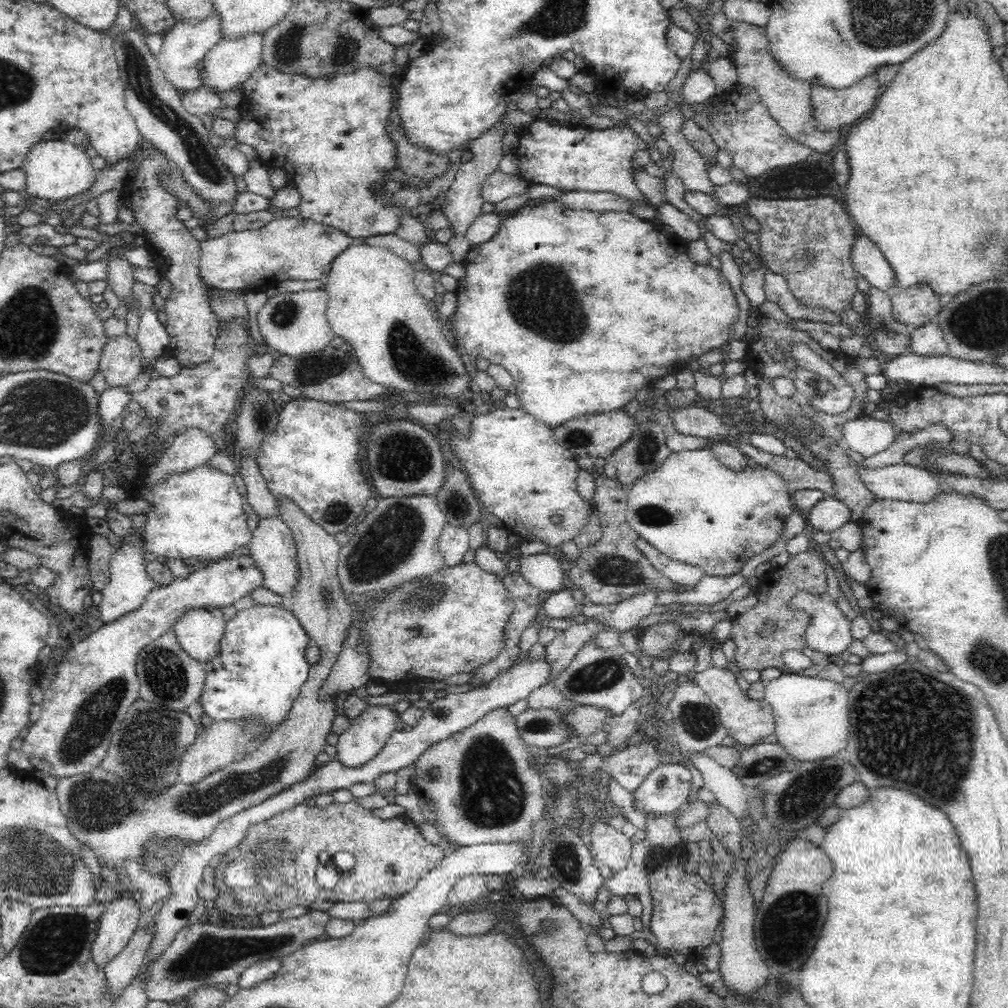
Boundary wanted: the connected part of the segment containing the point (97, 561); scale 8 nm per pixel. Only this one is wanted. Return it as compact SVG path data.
M93 534L89 544L89 574L92 580L93 589L102 591L110 580L109 564L115 549L109 544L108 539L103 539L103 536L98 534Z

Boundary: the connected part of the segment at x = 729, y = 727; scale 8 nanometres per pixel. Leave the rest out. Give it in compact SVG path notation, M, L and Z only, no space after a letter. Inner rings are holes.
M712 666L701 672L697 672L692 681L696 683L707 695L716 707L719 708L719 715L726 729L727 736L734 740L737 748L748 748L754 744L762 743L762 738L774 734L774 715L772 707L766 701L752 700L746 697L736 683L732 672L726 669L719 669Z

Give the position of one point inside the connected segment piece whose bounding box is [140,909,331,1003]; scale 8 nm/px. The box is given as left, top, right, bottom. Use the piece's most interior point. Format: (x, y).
(201, 954)

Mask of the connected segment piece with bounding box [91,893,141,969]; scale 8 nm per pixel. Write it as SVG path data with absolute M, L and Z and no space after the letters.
M129 893L116 897L101 913L96 930L96 940L91 948L92 960L100 969L108 964L132 938L141 915L139 904Z

